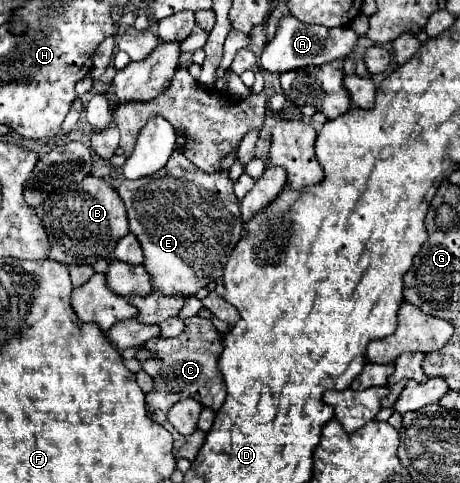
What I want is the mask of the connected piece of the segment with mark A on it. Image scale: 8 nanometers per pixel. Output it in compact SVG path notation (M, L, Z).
M283 16L275 38L265 46L259 60L261 60L263 70L267 70L271 74L283 74L283 72L303 68L303 66L321 66L321 64L333 62L337 58L347 58L351 54L351 48L357 42L357 38L359 36L349 26L323 28L319 24L303 24L295 16Z

